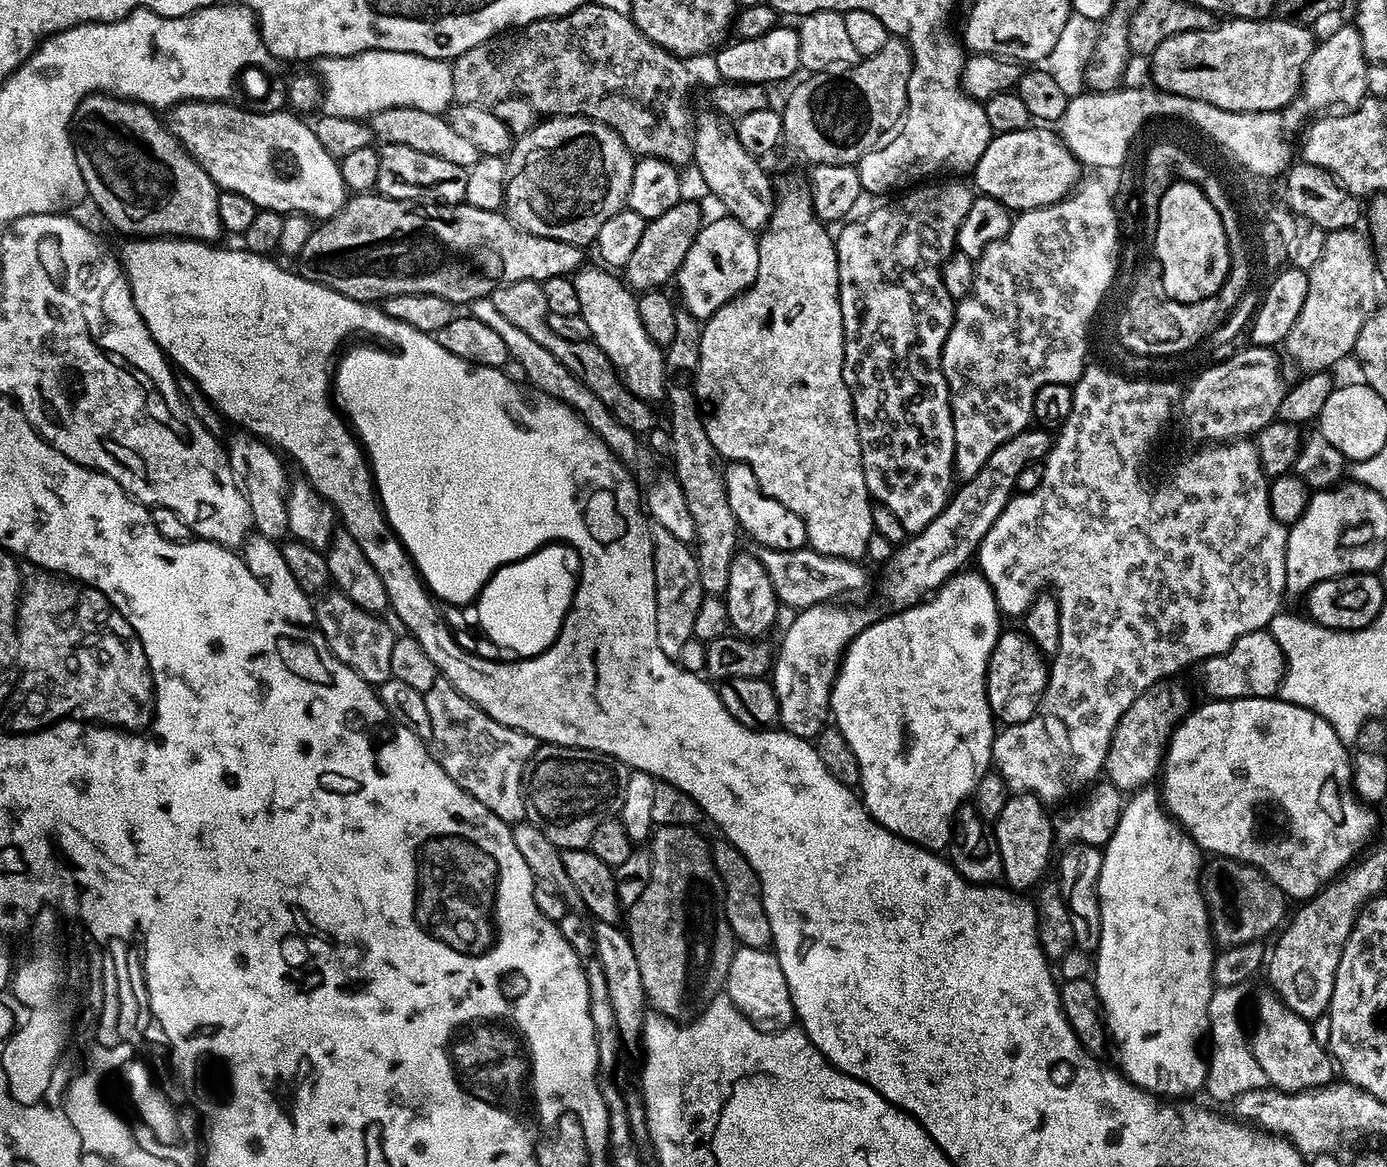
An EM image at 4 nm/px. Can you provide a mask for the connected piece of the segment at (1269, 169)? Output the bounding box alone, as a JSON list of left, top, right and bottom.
[1058,22,1369,178]

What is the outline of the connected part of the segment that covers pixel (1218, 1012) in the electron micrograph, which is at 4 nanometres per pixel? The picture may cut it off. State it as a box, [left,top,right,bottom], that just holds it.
[1205,985,1267,1103]

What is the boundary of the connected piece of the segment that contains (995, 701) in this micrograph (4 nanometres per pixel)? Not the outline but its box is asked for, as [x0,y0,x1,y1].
[986,631,1050,725]

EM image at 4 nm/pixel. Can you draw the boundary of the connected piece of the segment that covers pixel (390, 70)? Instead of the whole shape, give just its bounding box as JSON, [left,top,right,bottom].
[331,50,454,118]

